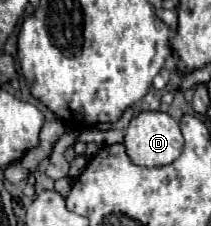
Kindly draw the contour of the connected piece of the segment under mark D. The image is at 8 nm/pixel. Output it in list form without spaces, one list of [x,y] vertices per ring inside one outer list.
[[[141,111],[137,117],[131,119],[125,131],[125,147],[135,165],[141,167],[161,167],[173,163],[183,151],[183,135],[179,129],[177,119],[163,111]]]

